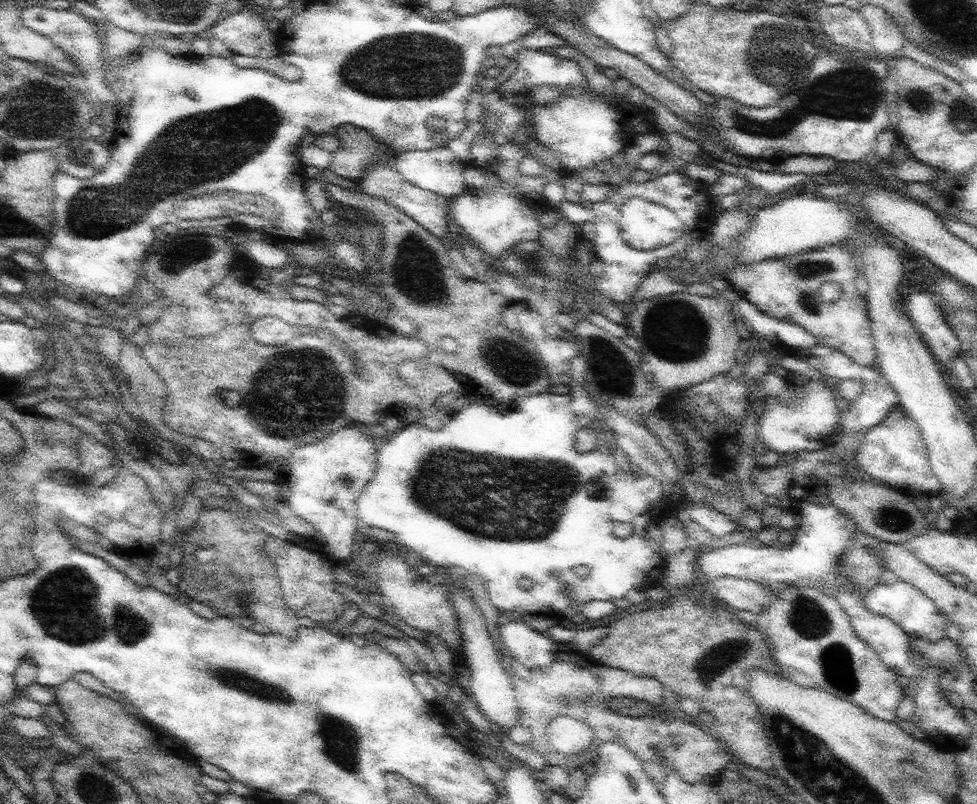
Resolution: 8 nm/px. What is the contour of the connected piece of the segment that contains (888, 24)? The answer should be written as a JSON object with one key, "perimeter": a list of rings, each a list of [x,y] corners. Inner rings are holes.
{"perimeter":[[[867,4],[859,11],[870,25],[873,34],[873,47],[878,57],[892,58],[902,55],[904,43],[907,41],[902,28],[881,6]]]}

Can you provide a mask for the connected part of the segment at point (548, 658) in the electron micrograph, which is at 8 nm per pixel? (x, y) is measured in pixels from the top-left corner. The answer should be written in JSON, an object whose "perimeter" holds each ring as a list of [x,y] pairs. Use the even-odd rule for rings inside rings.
{"perimeter":[[[508,622],[499,626],[503,647],[510,657],[519,660],[526,672],[550,666],[558,657],[554,637],[538,631],[526,622]]]}

